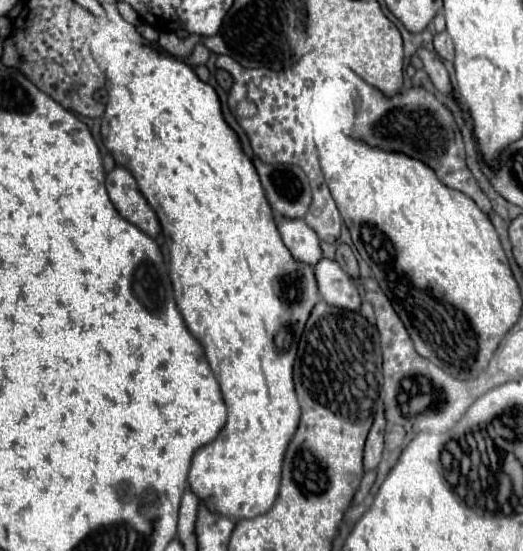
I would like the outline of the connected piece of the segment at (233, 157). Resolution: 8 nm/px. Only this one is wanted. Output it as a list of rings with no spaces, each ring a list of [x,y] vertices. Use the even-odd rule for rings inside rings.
[[[96,32],[92,38],[92,44],[90,44],[90,50],[92,50],[92,56],[98,62],[100,70],[106,76],[104,88],[108,92],[108,104],[106,104],[106,112],[104,112],[104,120],[102,120],[104,146],[112,152],[118,166],[124,166],[134,174],[140,192],[144,194],[144,198],[150,202],[150,206],[158,214],[162,234],[166,236],[166,244],[170,250],[170,280],[176,304],[178,304],[178,308],[186,320],[188,330],[204,346],[208,364],[210,364],[212,372],[216,374],[216,380],[222,388],[222,396],[224,396],[224,402],[228,408],[228,420],[226,420],[224,428],[220,430],[220,434],[216,436],[216,440],[198,448],[194,458],[192,458],[192,466],[190,466],[190,474],[188,474],[190,490],[198,498],[204,498],[204,502],[206,502],[206,506],[210,506],[210,510],[218,510],[220,514],[226,514],[232,520],[256,518],[258,514],[266,514],[266,510],[270,510],[270,506],[278,498],[282,458],[284,458],[286,446],[292,440],[292,436],[298,428],[298,422],[300,422],[300,406],[298,406],[298,400],[294,394],[292,366],[294,366],[294,358],[296,358],[298,338],[302,336],[306,318],[310,316],[310,310],[314,308],[314,304],[320,298],[318,288],[316,288],[316,280],[314,280],[314,270],[310,264],[294,260],[290,250],[284,246],[280,232],[278,232],[278,226],[276,226],[276,220],[274,220],[274,212],[272,212],[272,208],[266,200],[266,194],[262,190],[258,172],[256,172],[252,160],[244,154],[236,132],[226,124],[226,120],[222,116],[220,98],[208,82],[202,82],[184,60],[174,58],[174,56],[164,56],[148,44],[130,42],[130,40],[112,40],[112,38],[106,38],[102,32]]]

